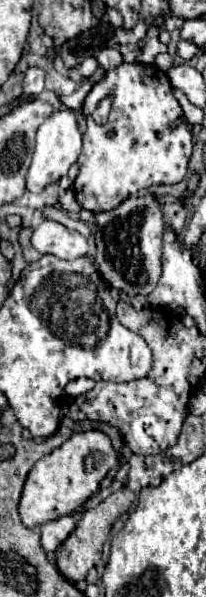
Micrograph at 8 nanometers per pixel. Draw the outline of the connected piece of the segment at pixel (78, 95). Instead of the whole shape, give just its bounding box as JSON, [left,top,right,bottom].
[63,80,93,110]

